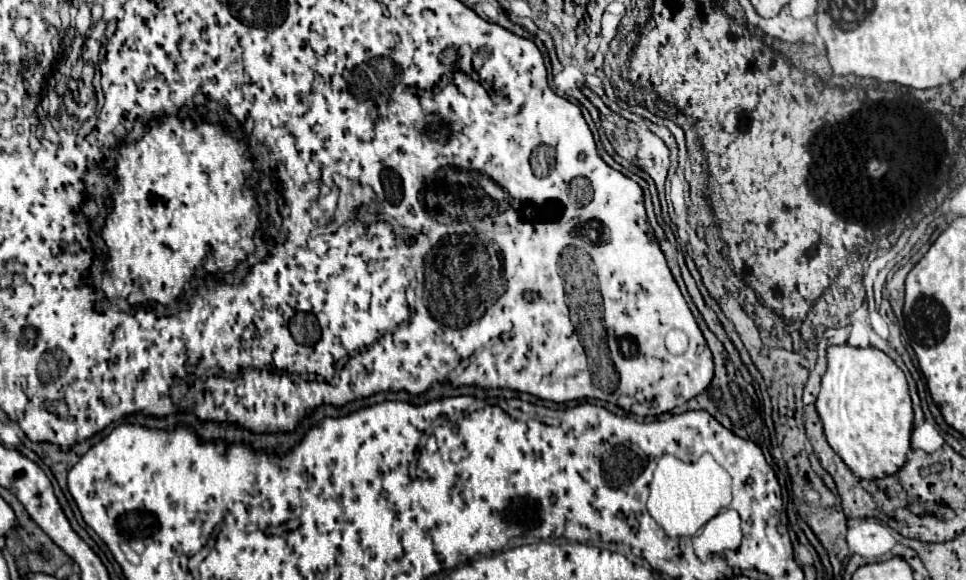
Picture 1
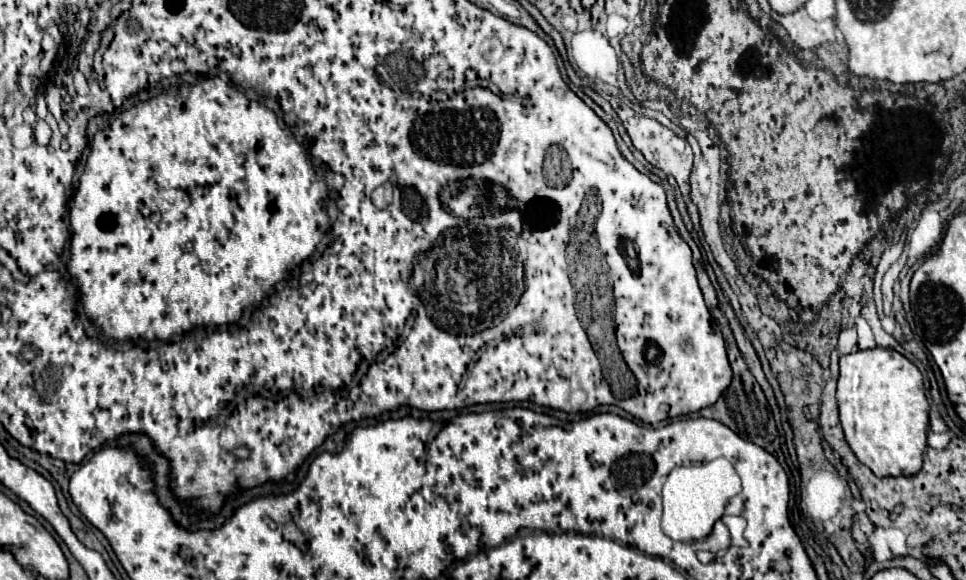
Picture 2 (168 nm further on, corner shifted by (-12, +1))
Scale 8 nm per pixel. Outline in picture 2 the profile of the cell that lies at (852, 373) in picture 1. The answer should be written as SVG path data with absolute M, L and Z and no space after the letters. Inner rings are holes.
M891 348L859 350L839 358L839 418L853 454L877 478L911 476L921 470L927 448L929 404L919 368Z

